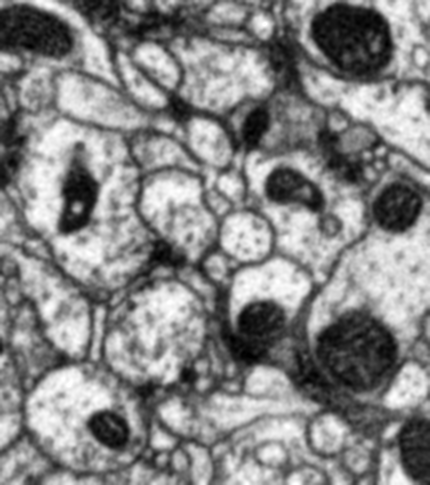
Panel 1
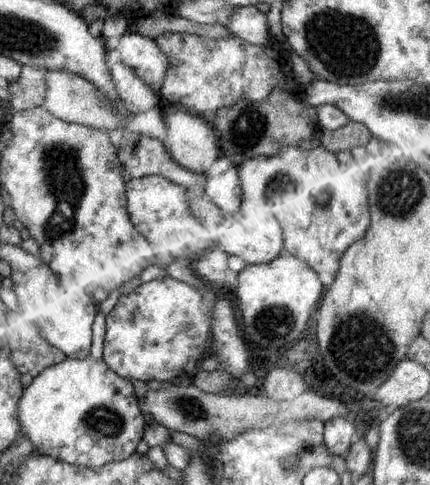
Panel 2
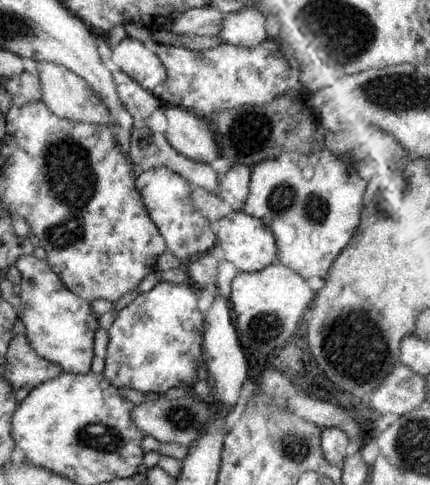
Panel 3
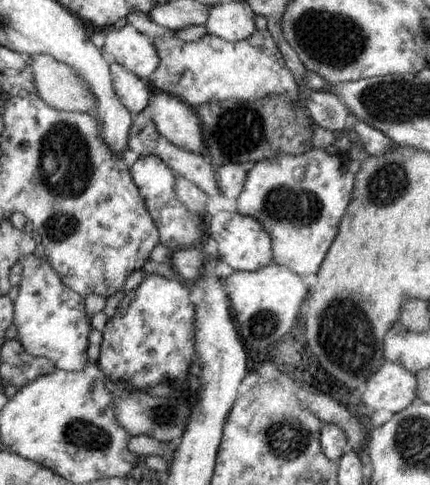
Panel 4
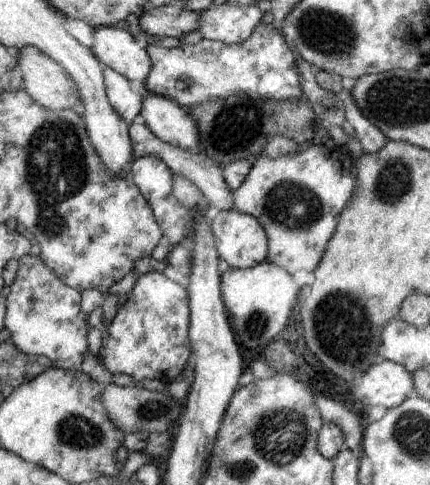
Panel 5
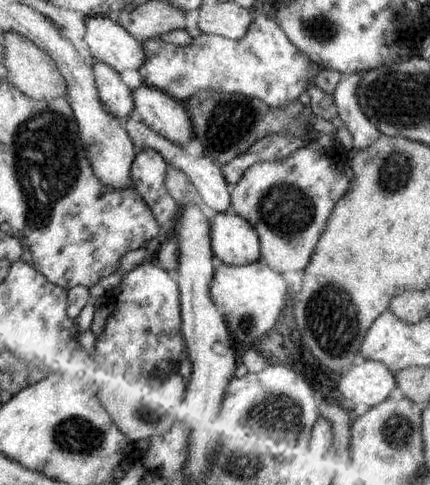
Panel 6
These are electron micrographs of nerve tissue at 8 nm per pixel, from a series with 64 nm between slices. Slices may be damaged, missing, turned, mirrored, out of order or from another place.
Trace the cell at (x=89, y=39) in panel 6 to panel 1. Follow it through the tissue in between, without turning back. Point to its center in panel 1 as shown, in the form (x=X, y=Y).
(x=153, y=57)

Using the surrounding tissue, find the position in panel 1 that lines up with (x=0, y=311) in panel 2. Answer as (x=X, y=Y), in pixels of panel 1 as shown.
(x=1, y=305)

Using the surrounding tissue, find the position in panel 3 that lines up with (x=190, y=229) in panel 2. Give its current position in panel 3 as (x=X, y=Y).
(x=199, y=220)

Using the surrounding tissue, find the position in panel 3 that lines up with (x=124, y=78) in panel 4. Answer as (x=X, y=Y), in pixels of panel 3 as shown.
(x=124, y=88)

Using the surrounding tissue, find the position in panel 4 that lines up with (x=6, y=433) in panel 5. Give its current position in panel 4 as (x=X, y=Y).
(x=3, y=433)

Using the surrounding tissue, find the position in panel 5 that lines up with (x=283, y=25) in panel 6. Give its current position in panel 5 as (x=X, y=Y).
(x=283, y=28)

